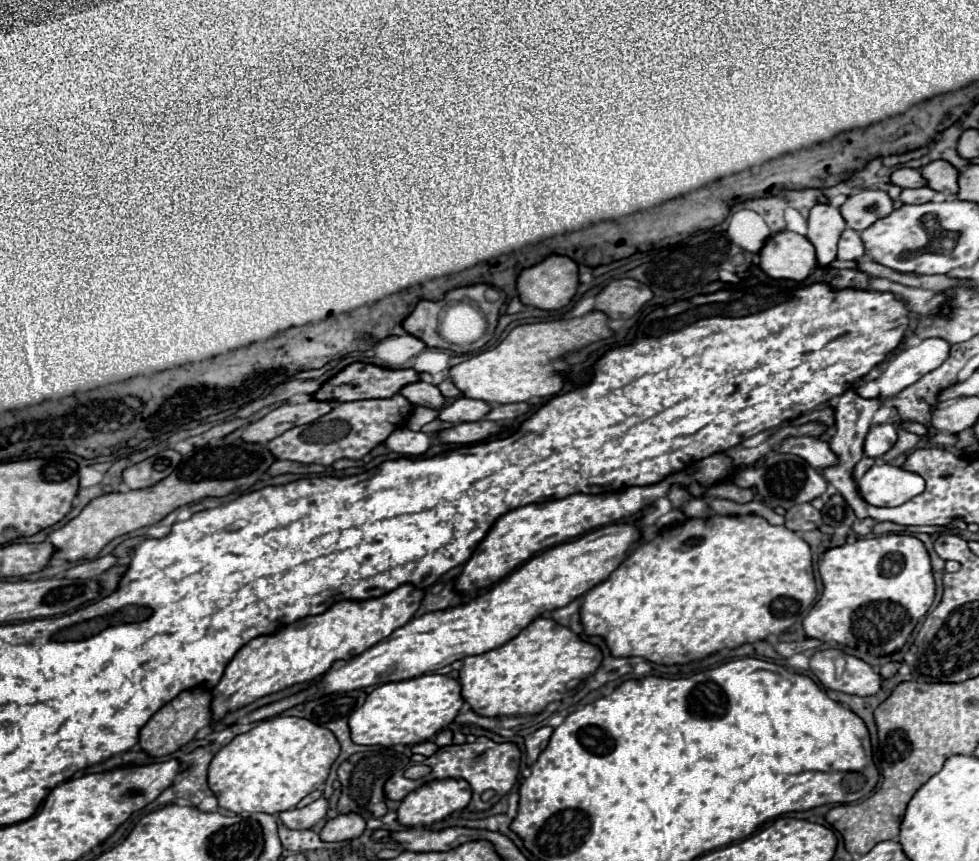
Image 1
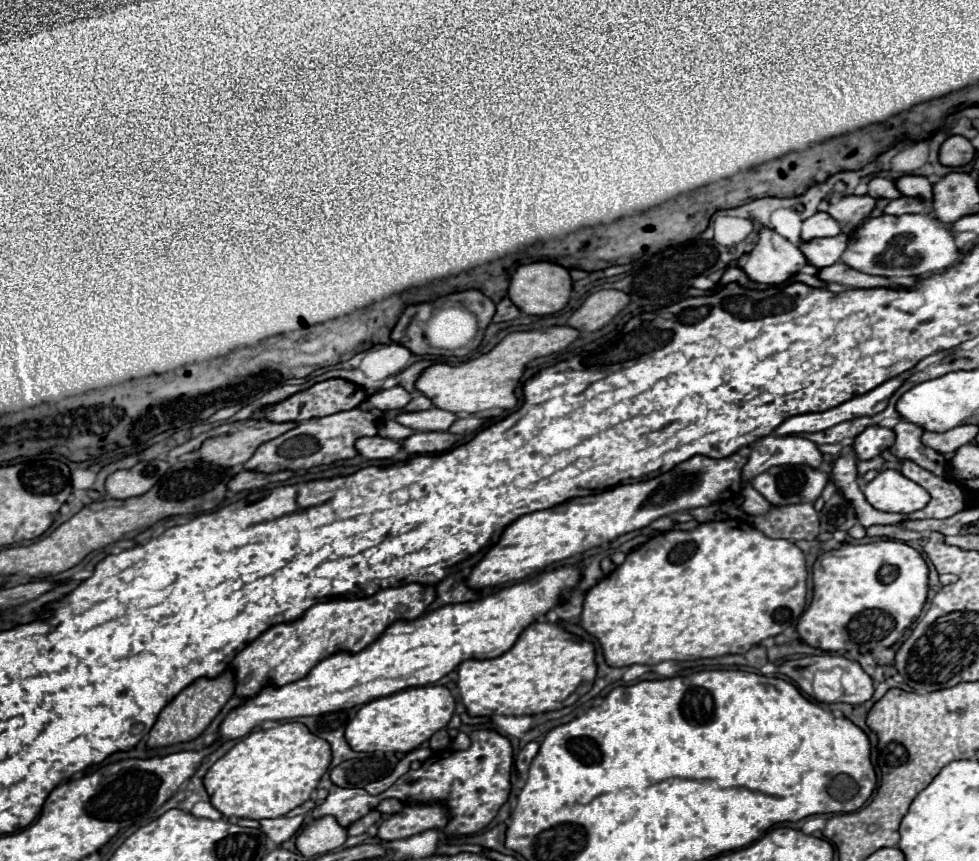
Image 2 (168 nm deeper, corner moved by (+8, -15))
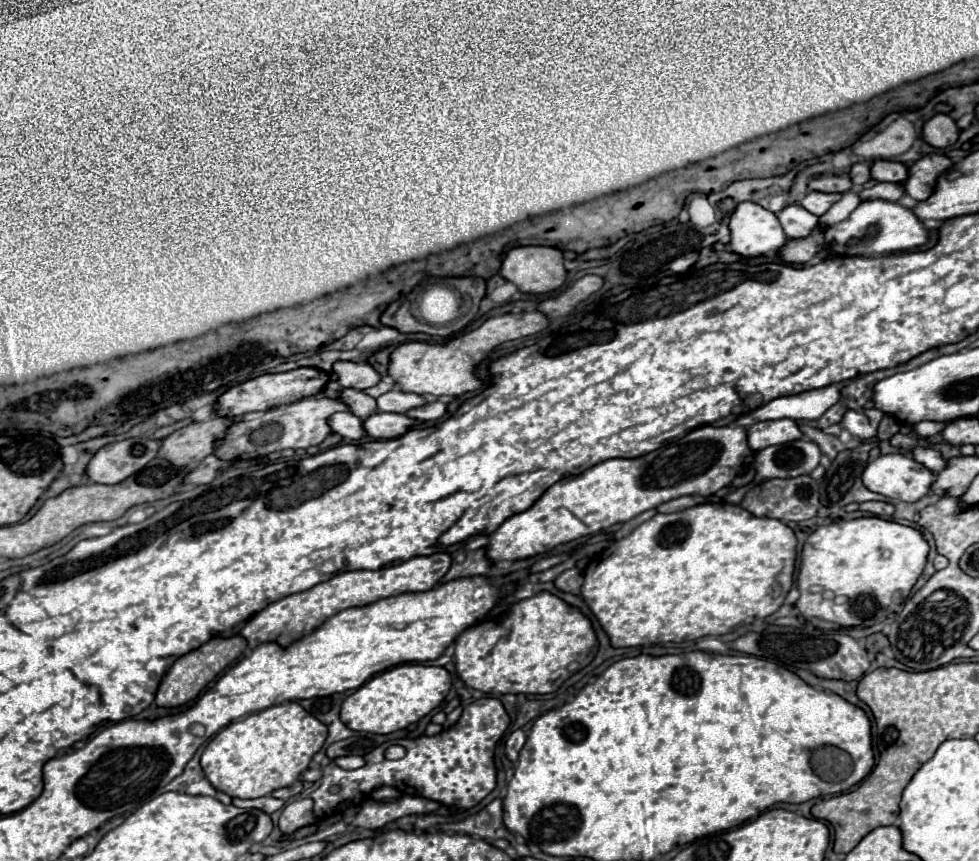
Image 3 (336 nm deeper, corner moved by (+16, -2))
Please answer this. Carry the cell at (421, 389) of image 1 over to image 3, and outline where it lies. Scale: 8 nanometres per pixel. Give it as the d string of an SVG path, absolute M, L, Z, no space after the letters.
M336 361L332 373L342 387L352 389L366 389L380 381L380 375L366 361Z

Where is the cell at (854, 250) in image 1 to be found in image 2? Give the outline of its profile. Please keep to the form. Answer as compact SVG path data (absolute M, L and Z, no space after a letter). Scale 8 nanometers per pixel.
M838 234L834 238L816 238L810 242L802 242L800 250L814 266L826 268L826 266L832 266L840 260L846 244L848 244L848 236Z

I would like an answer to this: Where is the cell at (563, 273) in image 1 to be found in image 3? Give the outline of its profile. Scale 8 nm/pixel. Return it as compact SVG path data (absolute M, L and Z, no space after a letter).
M514 247L506 253L500 275L506 281L512 281L522 293L532 293L532 295L550 293L558 289L566 279L562 251L556 247Z

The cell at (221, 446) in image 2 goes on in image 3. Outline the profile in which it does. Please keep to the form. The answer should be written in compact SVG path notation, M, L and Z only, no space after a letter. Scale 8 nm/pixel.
M212 417L202 423L190 423L162 439L158 457L168 459L174 467L190 467L212 455L212 443L224 437L232 419Z

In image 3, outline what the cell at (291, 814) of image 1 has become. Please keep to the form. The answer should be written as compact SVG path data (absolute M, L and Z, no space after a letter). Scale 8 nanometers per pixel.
M266 795L266 797L256 797L256 799L236 799L236 797L234 797L234 799L232 799L232 805L236 805L236 807L246 807L246 809L256 807L256 809L262 809L262 811L266 811L268 815L272 815L274 811L282 809L286 803L280 801L280 799L276 799L276 797Z

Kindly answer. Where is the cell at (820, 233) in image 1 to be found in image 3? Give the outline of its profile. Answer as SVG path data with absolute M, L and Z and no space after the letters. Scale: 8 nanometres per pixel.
M810 191L804 199L802 199L802 207L808 209L810 213L814 215L824 215L842 195L836 195L836 193L820 193L820 191Z

